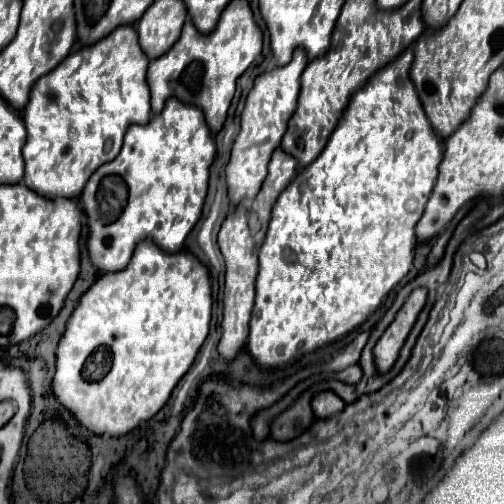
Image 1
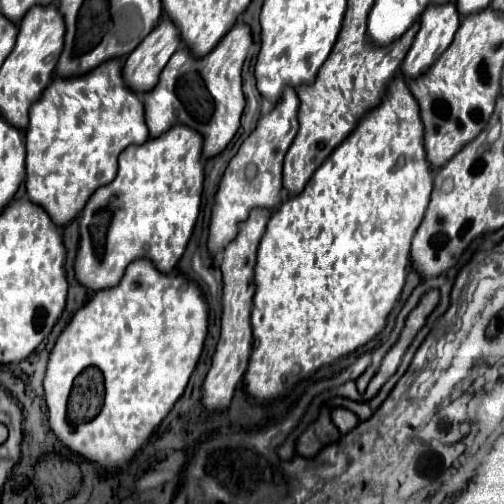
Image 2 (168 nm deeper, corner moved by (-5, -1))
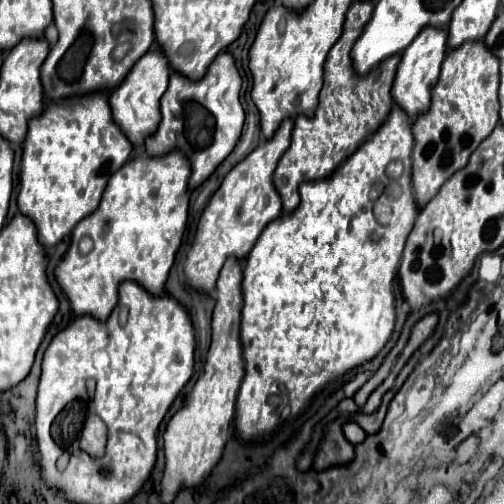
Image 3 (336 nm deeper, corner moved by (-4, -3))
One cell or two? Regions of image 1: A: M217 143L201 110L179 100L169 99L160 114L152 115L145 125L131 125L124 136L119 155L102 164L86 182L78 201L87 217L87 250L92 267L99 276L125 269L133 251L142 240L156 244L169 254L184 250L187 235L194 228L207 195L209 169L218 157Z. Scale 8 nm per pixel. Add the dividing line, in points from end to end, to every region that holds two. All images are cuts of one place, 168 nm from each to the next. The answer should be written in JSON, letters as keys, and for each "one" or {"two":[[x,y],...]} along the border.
{"A":"one"}

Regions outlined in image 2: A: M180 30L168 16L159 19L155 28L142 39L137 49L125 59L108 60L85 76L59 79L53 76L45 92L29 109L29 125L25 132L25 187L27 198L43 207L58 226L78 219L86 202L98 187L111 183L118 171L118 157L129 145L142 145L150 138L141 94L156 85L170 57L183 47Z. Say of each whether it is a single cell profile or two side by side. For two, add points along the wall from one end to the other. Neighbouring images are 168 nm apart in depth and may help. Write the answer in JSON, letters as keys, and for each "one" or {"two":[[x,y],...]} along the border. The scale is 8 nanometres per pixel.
{"A":{"two":[[124,59],[122,66],[123,78],[139,95]]}}

